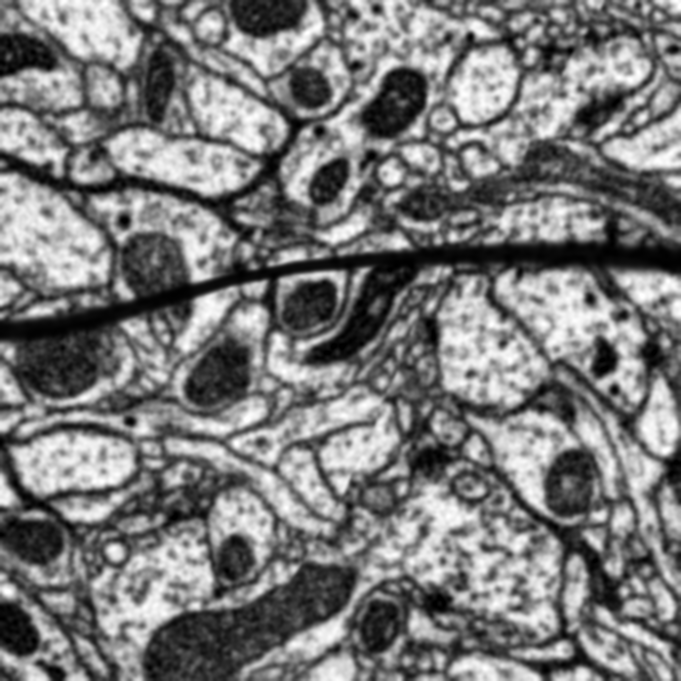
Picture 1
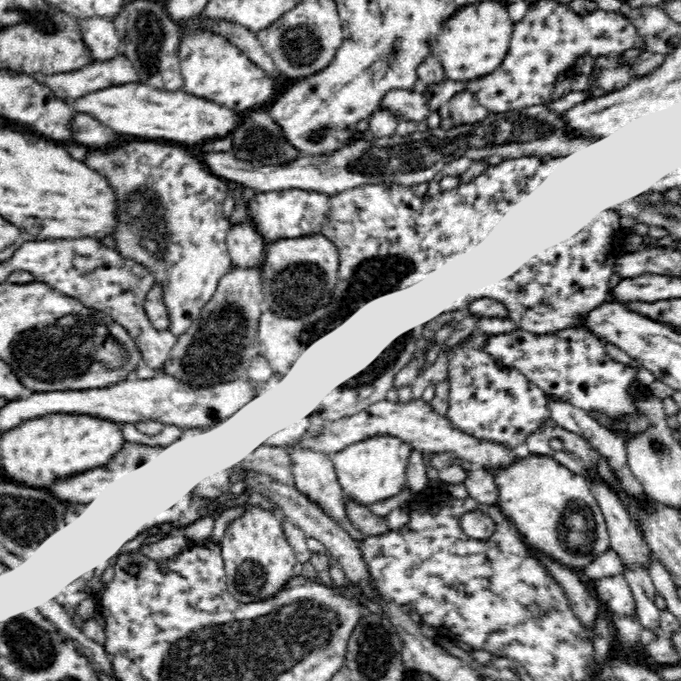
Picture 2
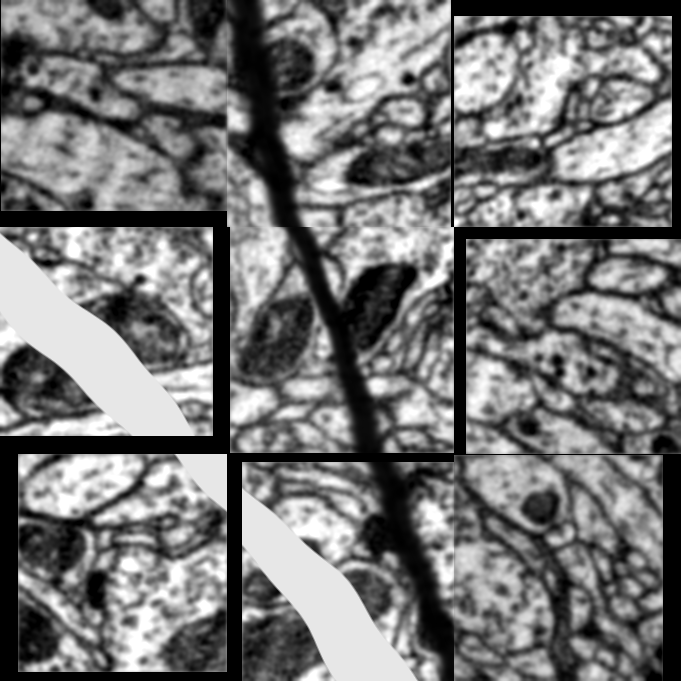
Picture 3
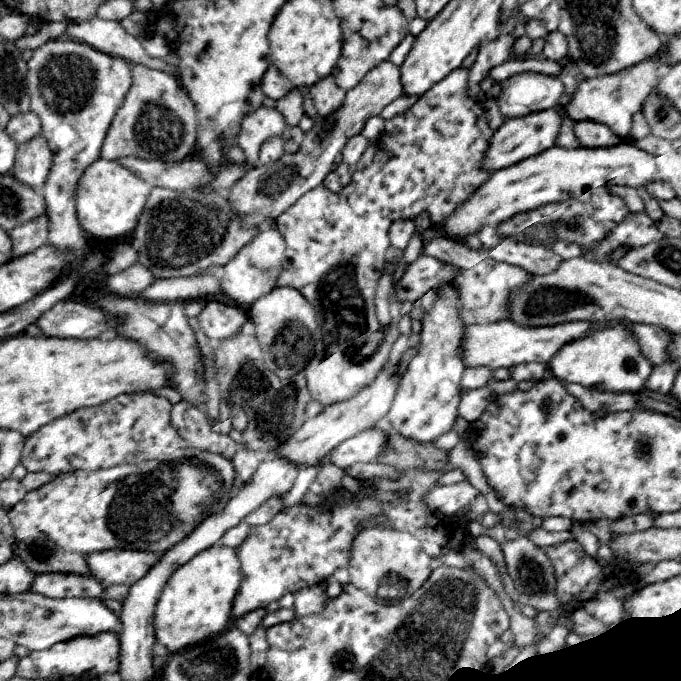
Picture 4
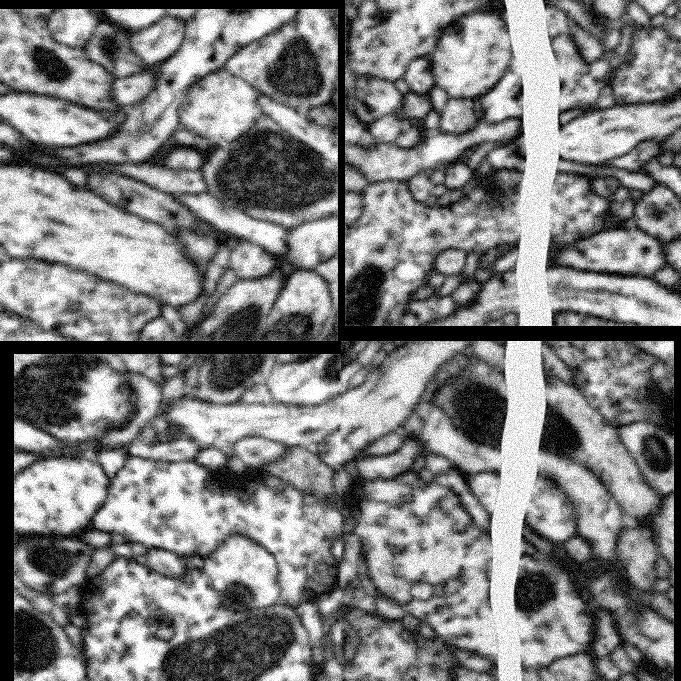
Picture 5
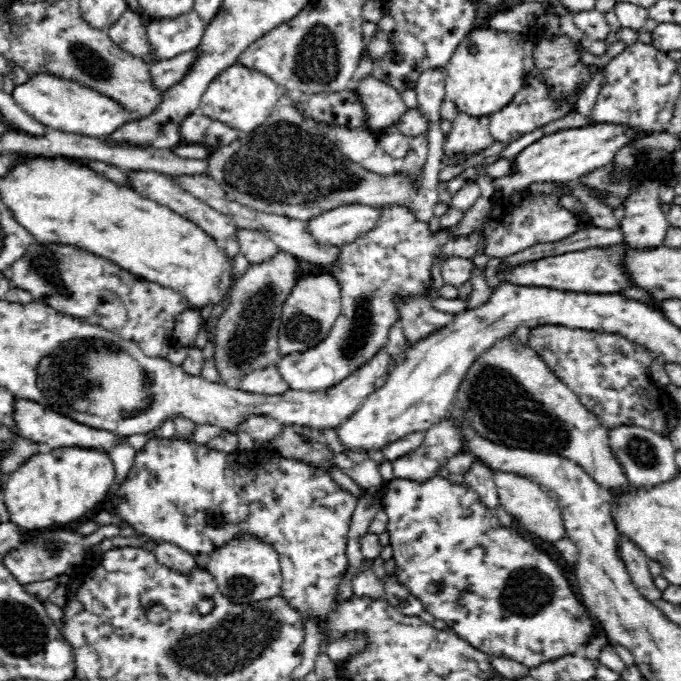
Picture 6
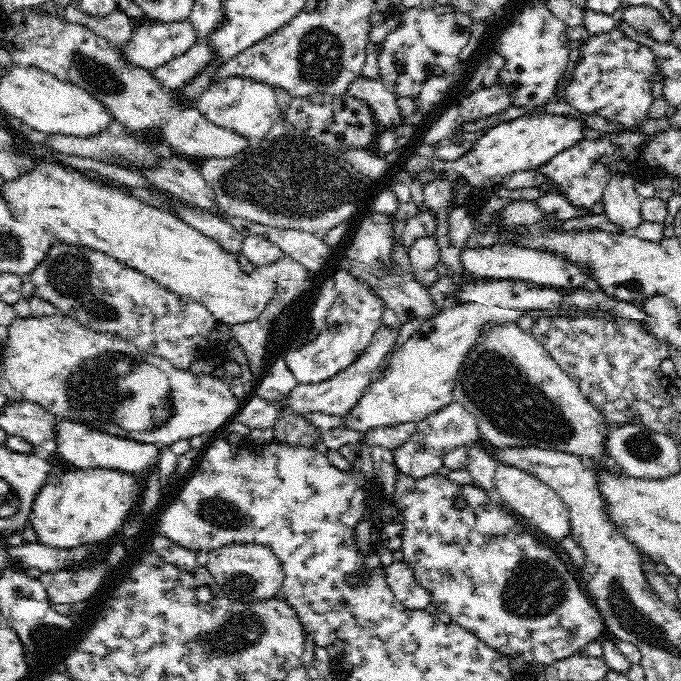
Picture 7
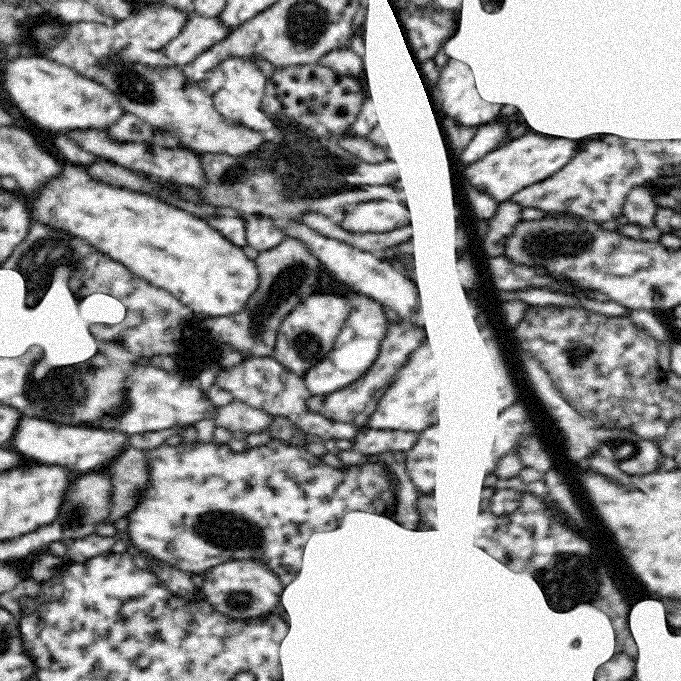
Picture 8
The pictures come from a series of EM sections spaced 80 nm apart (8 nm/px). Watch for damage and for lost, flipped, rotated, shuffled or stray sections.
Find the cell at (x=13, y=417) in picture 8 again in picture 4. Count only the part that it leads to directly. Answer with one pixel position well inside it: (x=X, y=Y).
(x=60, y=586)

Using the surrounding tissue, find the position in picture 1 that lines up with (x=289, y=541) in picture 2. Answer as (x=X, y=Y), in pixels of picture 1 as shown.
(x=274, y=531)

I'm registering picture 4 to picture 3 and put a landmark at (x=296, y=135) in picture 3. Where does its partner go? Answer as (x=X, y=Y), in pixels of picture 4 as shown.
(x=204, y=187)

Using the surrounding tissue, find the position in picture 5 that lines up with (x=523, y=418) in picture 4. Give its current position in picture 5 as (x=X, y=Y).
(x=416, y=505)

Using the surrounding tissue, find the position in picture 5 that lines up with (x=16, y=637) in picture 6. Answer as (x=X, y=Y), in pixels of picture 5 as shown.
(x=26, y=650)

